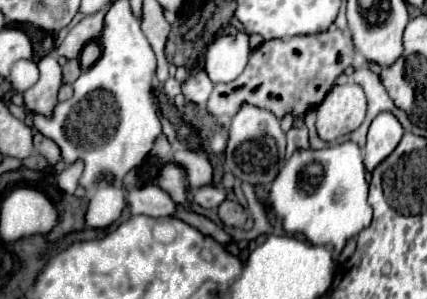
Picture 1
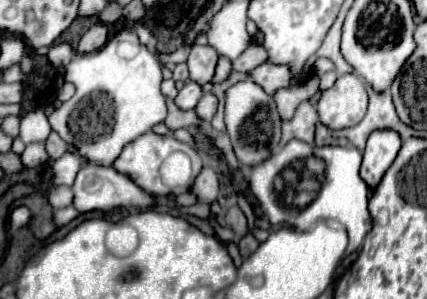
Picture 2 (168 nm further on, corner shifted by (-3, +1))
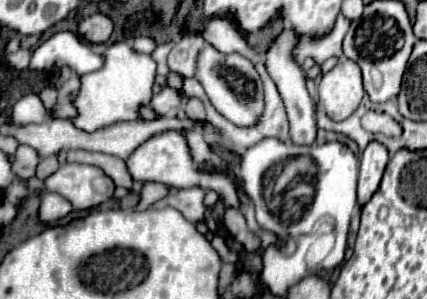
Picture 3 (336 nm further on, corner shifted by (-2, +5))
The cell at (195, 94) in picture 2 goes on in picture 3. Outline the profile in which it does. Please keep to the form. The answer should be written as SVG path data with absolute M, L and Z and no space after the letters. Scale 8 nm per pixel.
M165 86L159 94L153 96L151 100L151 108L157 112L157 114L171 114L169 110L171 108L181 108L183 104L183 96L179 90L171 88L171 86Z

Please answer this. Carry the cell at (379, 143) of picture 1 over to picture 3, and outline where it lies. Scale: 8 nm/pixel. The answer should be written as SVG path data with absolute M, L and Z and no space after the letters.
M377 140L369 142L361 156L361 172L359 172L359 188L357 188L359 206L363 206L379 188L387 162L389 162L387 148Z

